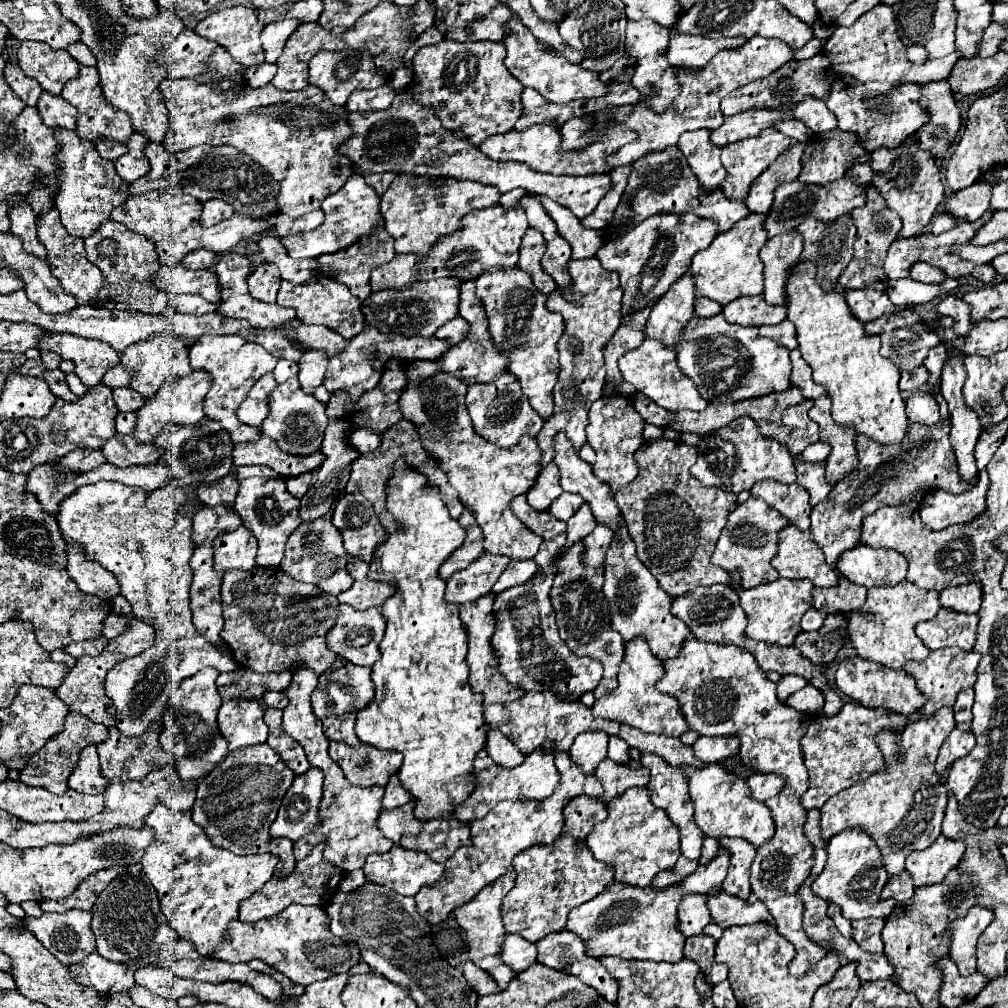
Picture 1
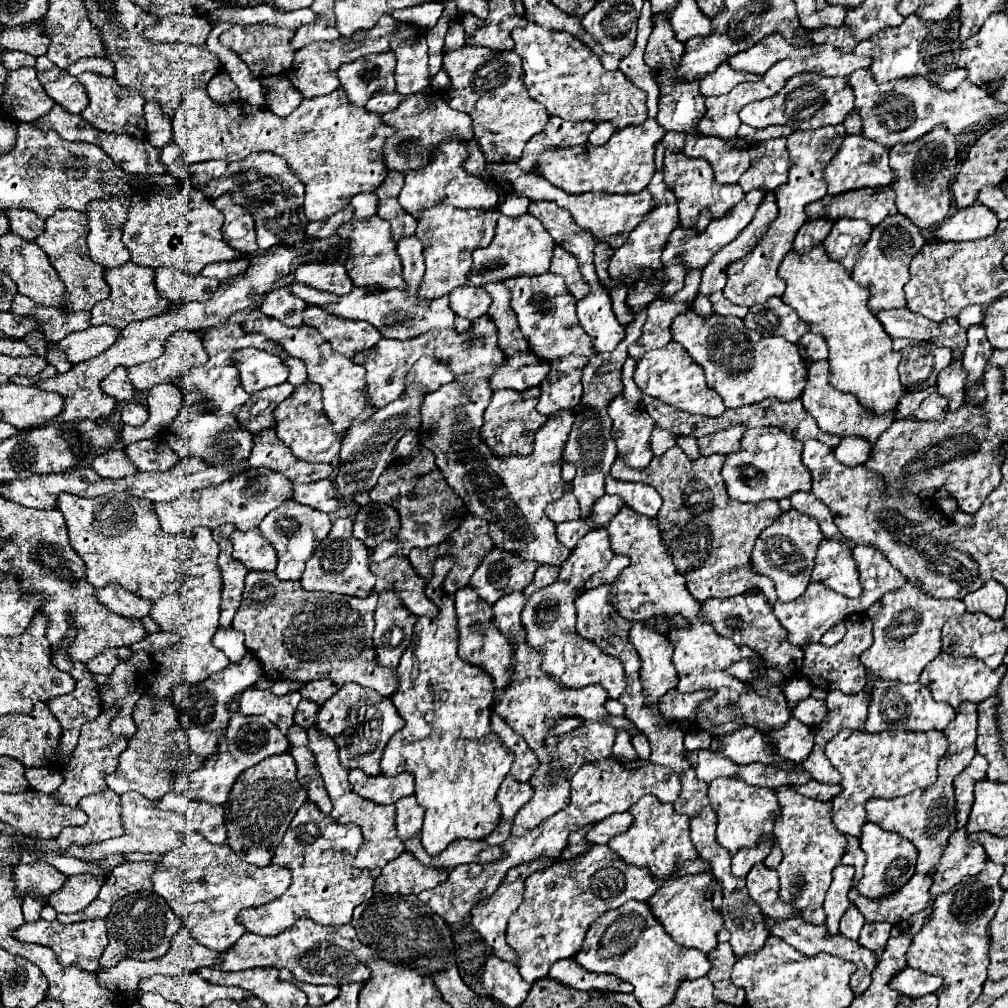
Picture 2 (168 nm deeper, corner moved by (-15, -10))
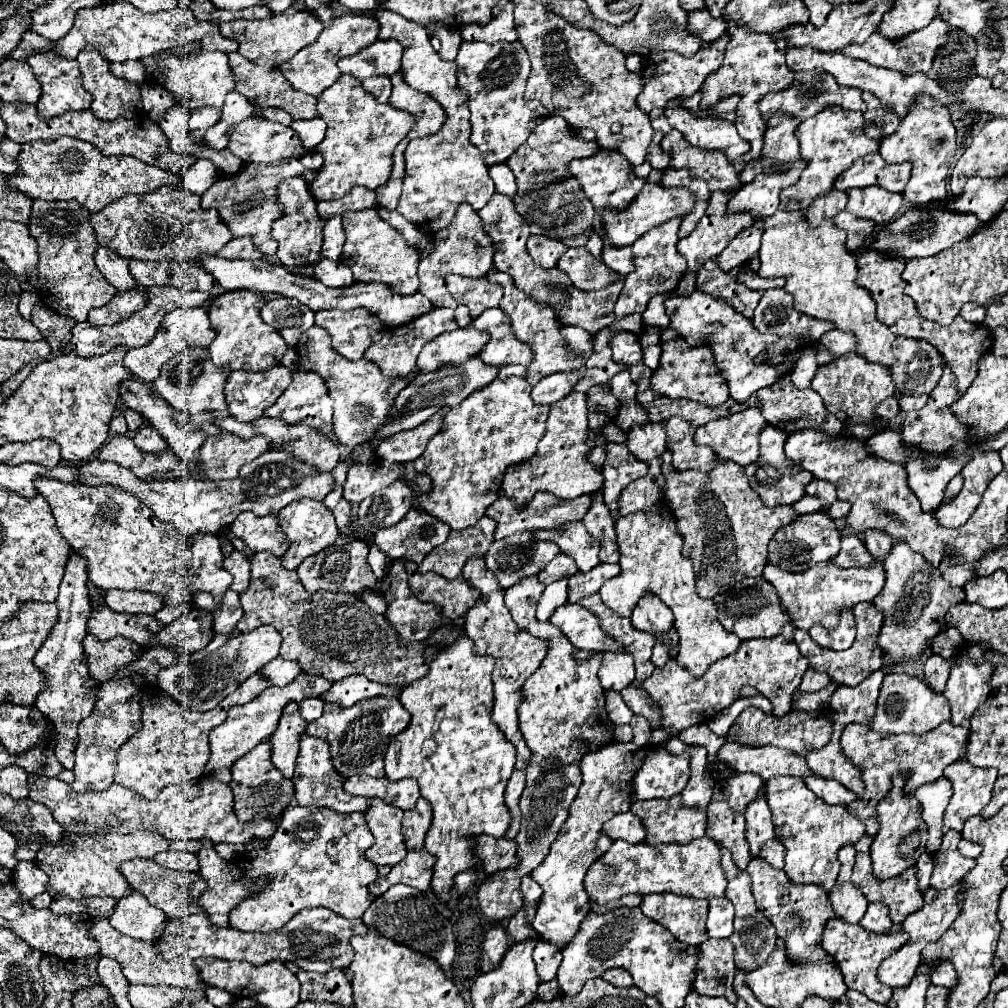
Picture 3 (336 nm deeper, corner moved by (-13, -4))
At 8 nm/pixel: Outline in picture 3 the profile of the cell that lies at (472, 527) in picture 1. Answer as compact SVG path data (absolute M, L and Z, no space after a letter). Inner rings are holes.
M484 515L476 525L462 531L452 531L448 539L432 549L424 561L418 565L420 573L434 571L446 579L456 579L462 575L462 567L472 557L482 557L490 543L494 541L496 523Z

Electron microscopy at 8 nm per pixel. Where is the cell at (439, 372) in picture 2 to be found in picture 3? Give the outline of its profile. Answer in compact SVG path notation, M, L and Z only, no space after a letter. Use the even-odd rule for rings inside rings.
M456 329L450 333L442 333L428 345L424 345L416 365L422 373L434 373L438 369L458 367L464 365L468 359L472 359L484 343L486 343L484 331Z

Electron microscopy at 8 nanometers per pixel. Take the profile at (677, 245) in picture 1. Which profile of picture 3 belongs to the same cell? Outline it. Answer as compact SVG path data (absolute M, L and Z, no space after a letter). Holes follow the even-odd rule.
M798 159L786 173L766 173L766 177L754 177L754 181L742 185L730 201L726 213L748 213L750 217L768 217L778 209L778 195L784 187L790 187L798 181L804 169L804 161Z

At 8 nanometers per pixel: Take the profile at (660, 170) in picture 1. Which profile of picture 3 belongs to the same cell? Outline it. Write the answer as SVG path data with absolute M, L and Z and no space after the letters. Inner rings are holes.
M670 131L668 135L664 135L660 147L670 153L672 169L688 169L692 173L692 179L704 179L710 191L732 193L740 187L738 173L730 163L726 163L726 157L722 157L722 153L694 149L692 145L686 145L682 133L678 131Z

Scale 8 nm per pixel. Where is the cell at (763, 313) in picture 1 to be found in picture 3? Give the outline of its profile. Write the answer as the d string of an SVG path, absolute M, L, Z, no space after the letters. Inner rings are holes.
M784 289L764 291L754 311L752 323L760 333L776 333L778 337L798 337L810 343L822 337L822 333L834 329L830 321L820 321L798 313L792 307L792 297Z

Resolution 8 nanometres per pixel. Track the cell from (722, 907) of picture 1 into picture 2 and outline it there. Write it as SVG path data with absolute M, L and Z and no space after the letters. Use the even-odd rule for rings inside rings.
M794 917L794 919L788 919L786 923L780 921L772 921L772 919L766 919L766 927L772 935L784 939L788 945L796 947L798 951L802 951L804 955L818 955L818 953L830 953L834 957L842 957L846 961L852 961L856 965L856 971L852 973L850 977L850 989L854 991L854 995L862 995L868 985L870 985L870 973L874 971L876 963L878 963L878 957L874 951L868 951L866 947L860 947L858 941L852 941L852 939L844 939L844 935L828 935L828 929L822 925L812 925L812 923L802 923L800 917Z

